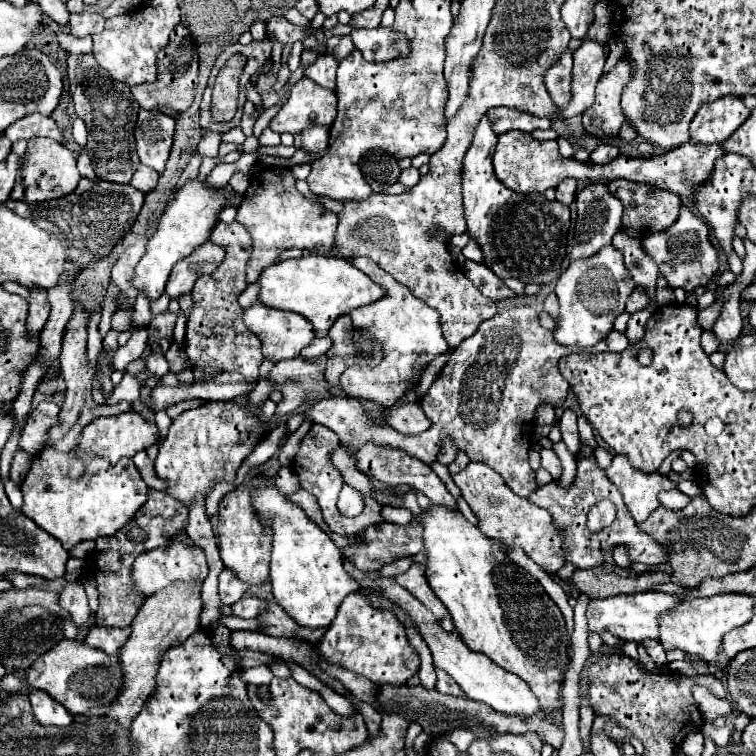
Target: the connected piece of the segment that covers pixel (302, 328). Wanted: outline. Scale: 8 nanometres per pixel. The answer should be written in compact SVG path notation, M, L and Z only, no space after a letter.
M254 304L248 310L244 310L244 322L262 340L262 352L272 362L280 362L280 360L288 360L288 358L300 356L300 350L304 346L308 346L310 340L314 338L312 326L310 326L310 322L304 316L298 316L294 312L274 310L274 308L262 306L262 304Z

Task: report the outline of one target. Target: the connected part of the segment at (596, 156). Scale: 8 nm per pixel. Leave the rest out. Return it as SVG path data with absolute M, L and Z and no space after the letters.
M600 144L592 154L590 154L590 164L606 164L606 162L612 162L614 158L618 158L620 150L616 146L610 146L610 144Z

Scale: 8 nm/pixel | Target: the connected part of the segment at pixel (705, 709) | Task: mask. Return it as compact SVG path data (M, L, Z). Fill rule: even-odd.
M694 684L692 686L692 696L694 696L694 700L696 700L696 704L702 712L704 722L712 722L716 716L726 716L732 710L728 700L722 700L718 696L714 696L706 686Z

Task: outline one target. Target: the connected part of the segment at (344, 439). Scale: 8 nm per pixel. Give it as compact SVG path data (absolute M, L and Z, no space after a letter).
M522 304L502 308L494 318L482 322L476 334L466 338L452 352L448 364L442 370L442 376L434 380L428 394L420 400L420 406L432 422L430 430L426 430L424 434L402 436L396 434L396 430L390 426L376 426L372 424L370 416L364 414L362 404L352 398L322 400L308 408L304 416L334 430L342 446L349 452L372 440L380 446L402 448L424 464L432 464L436 460L440 436L446 434L462 452L468 454L472 462L488 464L504 478L510 490L526 498L536 488L536 474L528 464L534 412L540 404L552 404L552 400L554 408L564 404L570 384L560 374L558 360L578 350L580 348L576 346L560 346L552 338L552 330L540 326L538 312L532 306Z

